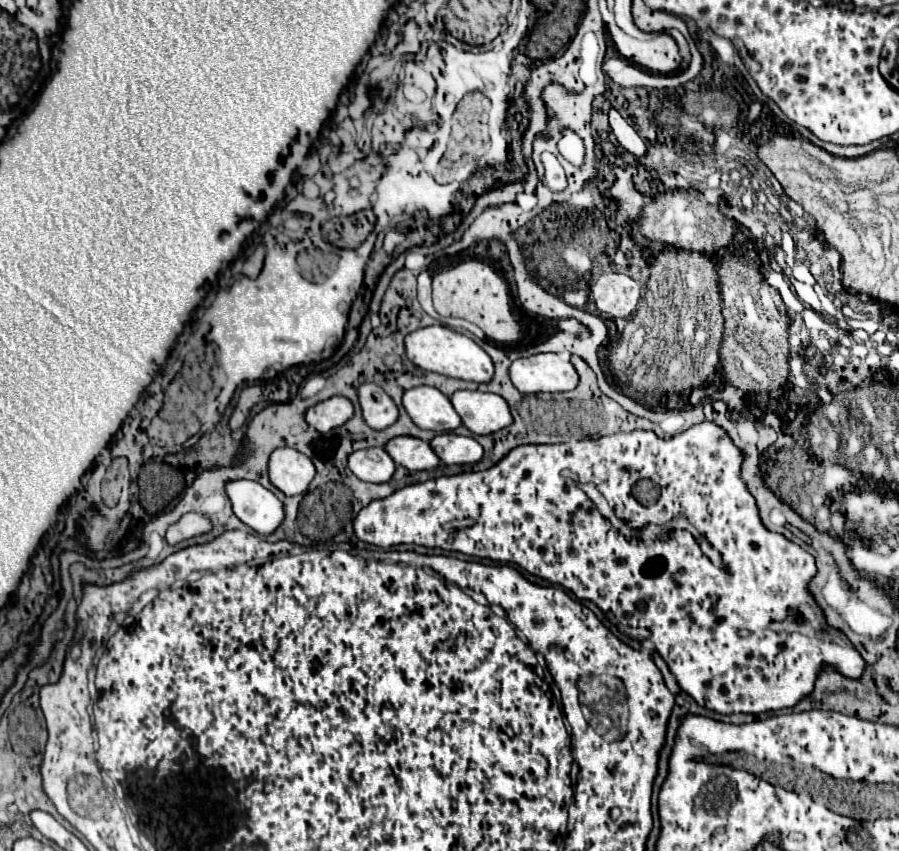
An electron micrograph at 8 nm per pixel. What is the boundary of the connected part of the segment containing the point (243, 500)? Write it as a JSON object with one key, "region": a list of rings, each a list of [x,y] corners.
{"region":[[[227,481],[225,493],[233,505],[233,513],[255,533],[269,535],[281,525],[285,515],[281,501],[257,481]]]}

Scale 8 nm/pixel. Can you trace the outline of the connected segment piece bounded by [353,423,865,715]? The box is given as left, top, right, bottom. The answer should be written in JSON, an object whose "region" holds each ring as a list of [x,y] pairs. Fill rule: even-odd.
{"region":[[[715,423],[693,425],[691,429],[675,435],[675,437],[669,437],[669,439],[659,439],[651,431],[631,431],[631,433],[617,433],[617,435],[609,435],[609,437],[573,441],[573,443],[519,445],[519,447],[511,449],[499,463],[495,463],[493,467],[489,467],[485,471],[459,473],[459,475],[451,475],[451,477],[443,475],[443,477],[437,477],[437,479],[431,479],[431,481],[425,481],[425,483],[407,485],[407,487],[395,491],[391,497],[371,501],[367,507],[363,507],[357,513],[357,517],[353,521],[353,529],[355,529],[355,535],[363,543],[371,543],[371,545],[377,545],[377,547],[391,547],[391,545],[399,545],[399,543],[417,543],[417,545],[425,545],[425,547],[439,547],[439,549],[445,549],[445,551],[459,551],[459,553],[465,553],[465,555],[475,555],[475,557],[485,557],[485,559],[493,559],[493,561],[521,565],[529,573],[533,573],[541,579],[547,579],[549,583],[557,583],[557,585],[573,591],[577,599],[593,601],[601,611],[615,613],[621,631],[627,631],[627,627],[649,629],[651,631],[649,639],[653,639],[657,653],[667,661],[667,665],[669,665],[671,673],[675,675],[679,687],[685,693],[689,693],[701,707],[707,707],[707,709],[717,711],[717,713],[727,713],[727,715],[731,715],[731,713],[751,713],[751,715],[755,715],[755,713],[763,713],[763,711],[777,711],[777,709],[793,707],[799,699],[809,695],[821,663],[829,663],[829,665],[837,667],[845,677],[855,679],[863,673],[865,661],[851,647],[851,643],[845,639],[845,635],[839,633],[839,631],[823,627],[823,629],[817,629],[815,635],[807,635],[801,629],[791,629],[791,623],[785,623],[791,609],[797,609],[801,605],[815,609],[815,603],[813,603],[813,599],[807,591],[807,581],[815,575],[815,559],[813,559],[813,555],[809,555],[799,545],[787,541],[783,535],[771,533],[763,527],[763,523],[759,519],[759,511],[755,507],[755,499],[747,491],[743,479],[739,477],[739,467],[741,467],[741,451],[731,443],[731,439]],[[645,481],[651,481],[653,487],[643,487]],[[585,483],[595,483],[597,489],[601,491],[601,495],[609,501],[613,513],[619,519],[623,519],[625,525],[631,527],[631,529],[645,529],[645,523],[663,525],[663,523],[671,521],[673,517],[683,515],[693,527],[697,527],[703,533],[703,537],[711,543],[711,547],[715,547],[721,553],[721,565],[713,565],[707,557],[703,557],[701,551],[697,549],[697,541],[693,537],[689,537],[687,531],[679,531],[673,537],[667,537],[663,541],[651,541],[651,543],[631,543],[631,541],[627,541],[623,535],[619,535],[607,523],[607,519],[603,519],[599,515],[595,503],[581,491],[581,485],[585,485]]]}

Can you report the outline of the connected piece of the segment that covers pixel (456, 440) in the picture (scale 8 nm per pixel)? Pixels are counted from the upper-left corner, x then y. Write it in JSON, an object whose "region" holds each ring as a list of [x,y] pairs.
{"region":[[[455,433],[435,435],[429,445],[445,465],[473,465],[483,455],[483,447],[473,437],[463,437]]]}

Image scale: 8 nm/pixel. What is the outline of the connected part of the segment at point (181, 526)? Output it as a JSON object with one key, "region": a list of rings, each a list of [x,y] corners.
{"region":[[[185,513],[177,523],[169,525],[167,529],[167,541],[171,545],[185,541],[189,537],[197,537],[201,533],[207,533],[211,529],[211,523],[207,517],[199,515],[199,513]]]}

